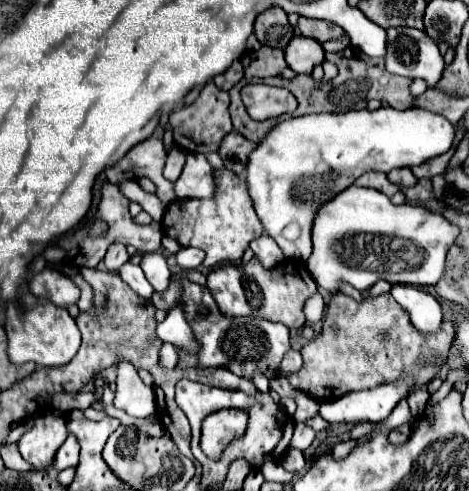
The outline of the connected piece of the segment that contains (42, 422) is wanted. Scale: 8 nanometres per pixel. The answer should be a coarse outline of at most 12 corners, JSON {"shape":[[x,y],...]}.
{"shape":[[60,412],[34,418],[20,454],[36,470],[52,464],[66,440]]}

